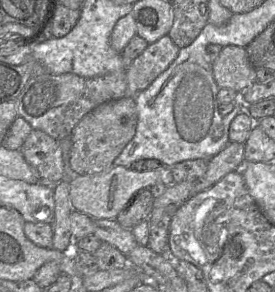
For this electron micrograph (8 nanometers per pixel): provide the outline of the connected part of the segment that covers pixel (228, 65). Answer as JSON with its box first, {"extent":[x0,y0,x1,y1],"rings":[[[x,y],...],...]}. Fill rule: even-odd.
{"extent":[212,45,256,94],"rings":[[[235,45],[222,47],[212,62],[213,78],[219,88],[240,94],[256,81],[256,69],[249,61],[245,48]]]}

